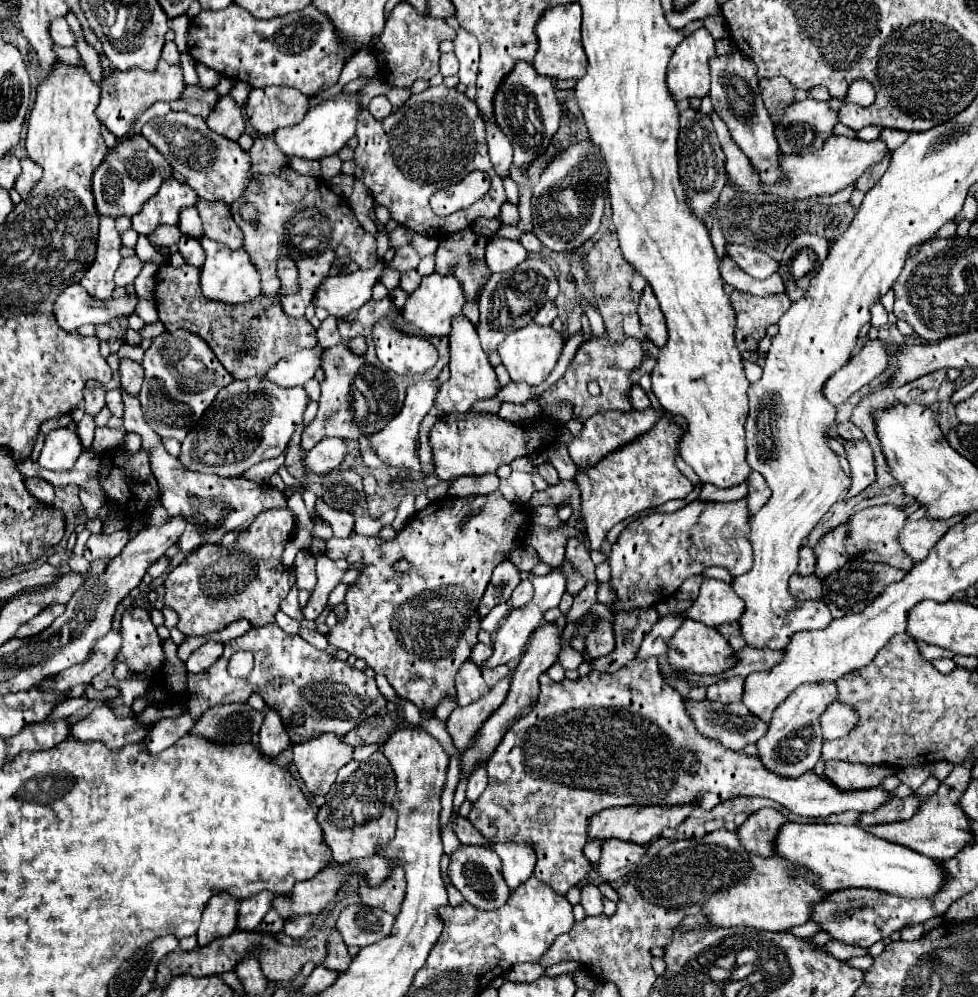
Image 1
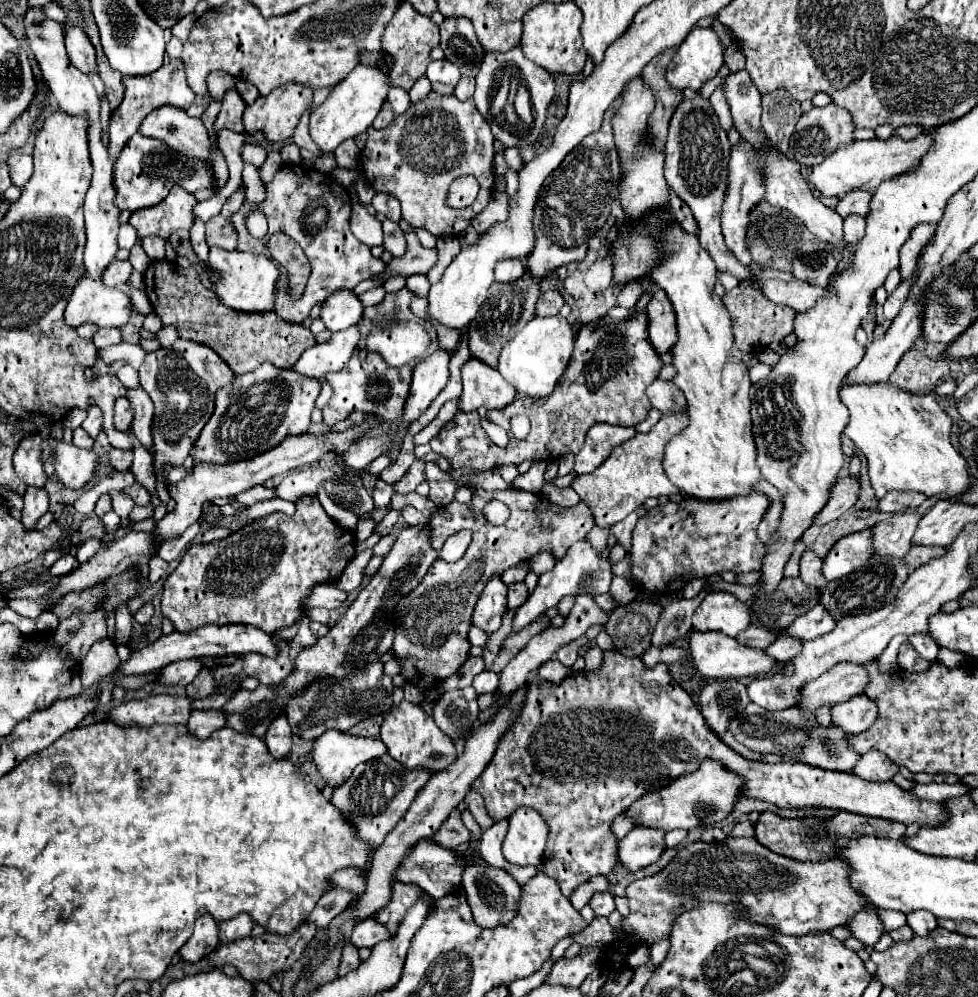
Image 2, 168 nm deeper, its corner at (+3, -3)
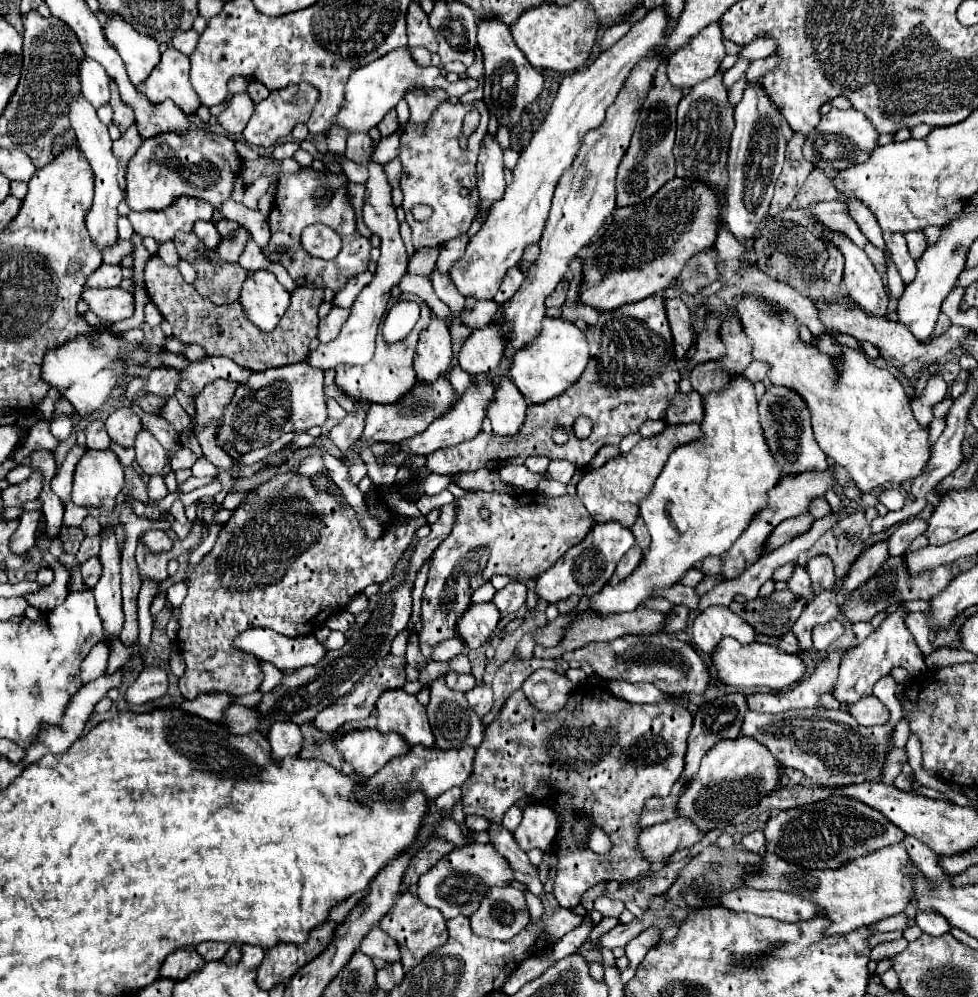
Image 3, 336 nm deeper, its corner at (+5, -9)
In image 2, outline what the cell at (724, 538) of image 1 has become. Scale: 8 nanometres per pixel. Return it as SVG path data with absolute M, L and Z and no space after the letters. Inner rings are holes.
M751 493L747 497L723 499L719 503L703 503L701 499L683 499L681 503L663 503L641 517L633 529L631 549L627 551L631 563L631 579L643 592L654 596L679 593L693 577L707 577L719 571L759 571L765 555L763 543L757 537L757 525L769 505L767 495Z

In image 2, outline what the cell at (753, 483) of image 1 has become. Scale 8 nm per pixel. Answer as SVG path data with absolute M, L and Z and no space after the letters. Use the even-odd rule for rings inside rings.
M773 499L769 501L769 507L767 507L767 511L765 511L765 515L763 515L761 523L759 523L759 529L757 529L757 535L759 535L759 539L763 543L767 543L771 539L771 535L775 533L781 509L783 509L781 501L773 501Z

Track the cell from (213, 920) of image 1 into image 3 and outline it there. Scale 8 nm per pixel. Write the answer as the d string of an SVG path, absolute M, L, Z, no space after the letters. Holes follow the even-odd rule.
M183 949L175 951L165 959L165 965L161 965L161 977L159 979L173 979L173 981L183 981L189 977L189 973L195 973L201 969L205 961L195 953L195 949Z

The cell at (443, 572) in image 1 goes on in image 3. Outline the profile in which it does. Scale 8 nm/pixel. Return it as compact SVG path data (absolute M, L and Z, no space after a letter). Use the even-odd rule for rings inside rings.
M473 491L459 499L455 527L435 549L431 559L421 609L421 653L431 657L433 645L455 637L457 621L467 611L473 591L493 575L509 575L519 583L537 579L545 569L553 567L567 549L581 543L591 527L593 517L579 497L547 497L537 491L515 495ZM481 509L489 511L487 519L481 517Z

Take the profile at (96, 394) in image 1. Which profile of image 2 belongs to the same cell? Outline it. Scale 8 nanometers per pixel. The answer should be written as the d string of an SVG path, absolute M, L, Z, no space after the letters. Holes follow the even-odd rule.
M91 405L87 409L87 419L81 425L91 437L97 437L101 433L101 409L97 405Z

